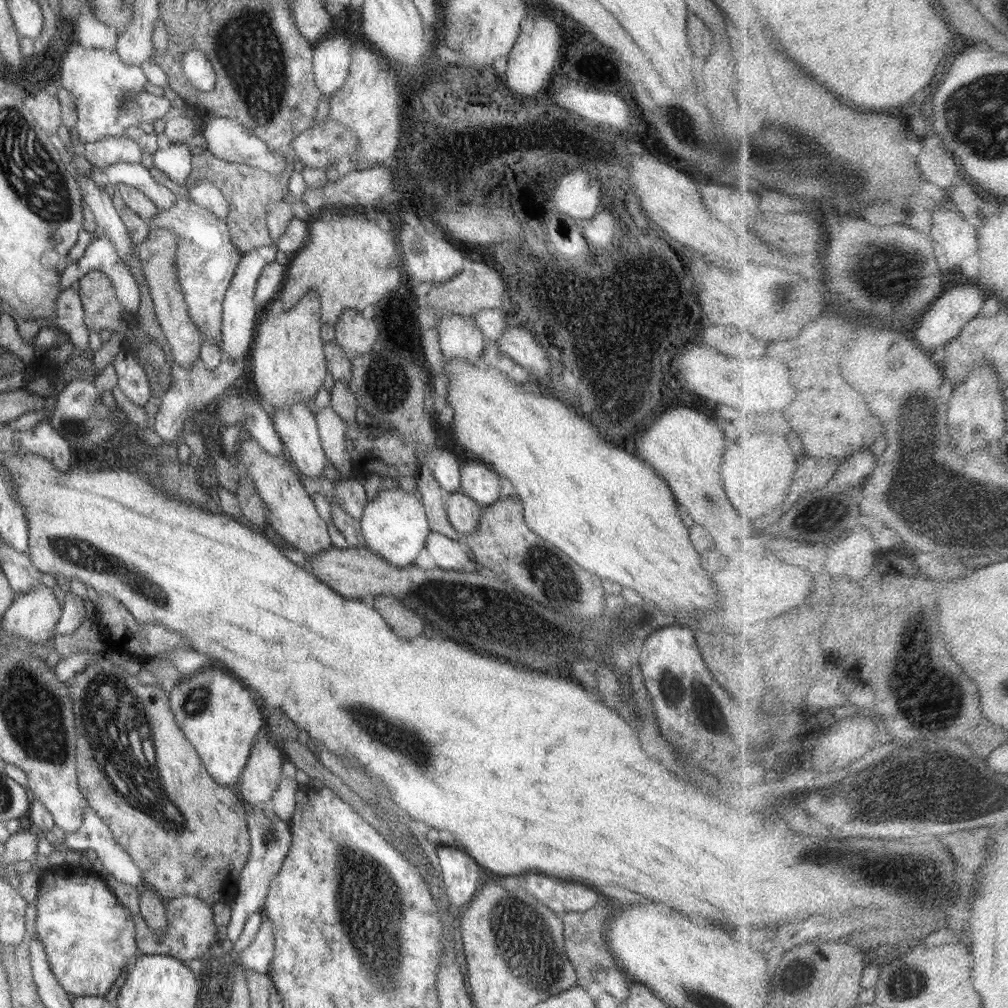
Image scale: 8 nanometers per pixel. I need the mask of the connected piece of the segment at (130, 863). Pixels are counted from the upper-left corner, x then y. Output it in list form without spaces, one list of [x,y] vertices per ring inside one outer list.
[[[86,802],[84,821],[74,834],[67,834],[61,844],[68,845],[70,850],[85,852],[94,850],[97,858],[108,869],[118,882],[132,885],[141,891],[146,884],[137,864],[120,844],[102,817]]]

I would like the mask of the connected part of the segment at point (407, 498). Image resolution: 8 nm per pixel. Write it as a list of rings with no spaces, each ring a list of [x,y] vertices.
[[[399,488],[382,490],[379,497],[366,504],[362,518],[359,518],[366,548],[374,552],[390,565],[405,568],[415,564],[418,552],[425,547],[431,528],[428,516],[421,504],[420,492],[409,495]]]

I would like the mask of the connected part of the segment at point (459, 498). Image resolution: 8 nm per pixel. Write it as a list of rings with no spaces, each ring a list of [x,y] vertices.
[[[452,493],[447,501],[446,515],[450,524],[461,534],[476,532],[481,507],[462,493]]]

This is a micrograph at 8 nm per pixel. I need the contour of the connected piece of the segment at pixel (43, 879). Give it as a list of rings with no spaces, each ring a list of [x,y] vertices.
[[[58,864],[40,874],[38,896],[34,901],[38,914],[36,931],[44,946],[52,973],[58,983],[70,994],[76,996],[105,997],[122,970],[127,971],[130,965],[142,955],[135,942],[135,920],[131,911],[119,904],[114,892],[91,867]]]

